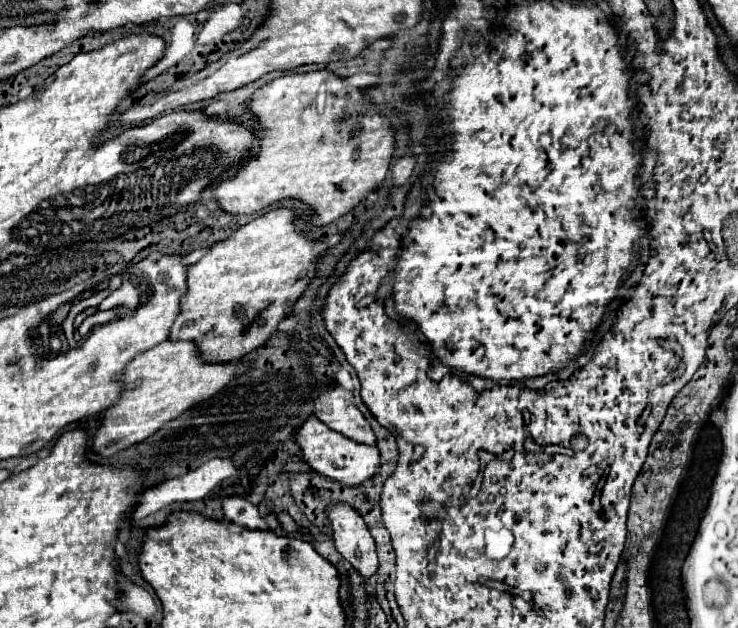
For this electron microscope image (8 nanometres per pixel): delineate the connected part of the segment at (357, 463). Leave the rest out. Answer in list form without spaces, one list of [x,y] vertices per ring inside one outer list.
[[[308,417],[300,429],[294,433],[294,441],[298,443],[300,451],[302,451],[302,459],[316,471],[322,473],[324,477],[336,479],[344,485],[360,485],[362,481],[370,479],[380,465],[380,453],[376,447],[372,445],[360,445],[348,437],[344,437],[342,433],[330,429],[328,425],[324,425],[318,417]]]

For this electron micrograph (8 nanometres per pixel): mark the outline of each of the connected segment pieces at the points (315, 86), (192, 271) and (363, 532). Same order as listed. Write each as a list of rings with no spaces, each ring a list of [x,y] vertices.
[[[310,71],[282,75],[254,91],[246,101],[246,107],[252,117],[258,119],[262,131],[260,149],[232,177],[220,179],[216,183],[214,199],[222,211],[230,215],[246,215],[282,199],[296,199],[310,209],[312,227],[326,227],[354,209],[370,191],[376,189],[376,185],[384,181],[390,157],[394,153],[392,127],[382,115],[378,115],[372,103],[362,99],[360,89],[346,87],[334,73]]]
[[[280,207],[280,209],[268,211],[266,215],[256,217],[256,219],[250,221],[248,225],[236,229],[236,231],[234,231],[230,237],[226,237],[224,241],[218,241],[216,245],[212,245],[208,255],[204,255],[204,257],[198,259],[196,263],[192,263],[190,269],[186,271],[186,293],[184,293],[182,299],[180,299],[180,313],[178,313],[178,317],[176,317],[176,321],[174,321],[172,329],[170,329],[168,339],[170,339],[170,341],[192,341],[192,343],[196,343],[200,359],[202,359],[202,361],[208,361],[208,363],[228,363],[228,361],[238,361],[238,359],[244,357],[246,353],[254,351],[258,345],[266,343],[268,337],[276,331],[278,323],[292,311],[294,303],[296,303],[298,297],[304,293],[306,285],[312,281],[312,277],[314,277],[314,267],[316,267],[316,259],[318,259],[318,251],[320,251],[320,245],[318,245],[318,243],[312,243],[312,241],[308,241],[304,235],[296,233],[294,227],[292,227],[292,223],[294,223],[294,213],[292,213],[290,209]]]
[[[334,503],[326,507],[326,515],[338,553],[350,561],[362,577],[372,577],[378,569],[376,545],[360,513],[352,505]]]

